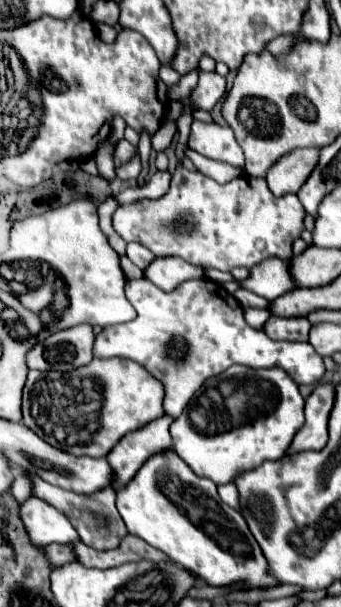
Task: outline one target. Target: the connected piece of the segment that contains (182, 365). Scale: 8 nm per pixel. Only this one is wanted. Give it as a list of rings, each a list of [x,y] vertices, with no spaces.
[[[135,279],[127,281],[125,295],[131,295],[131,305],[137,309],[137,317],[123,325],[111,325],[105,327],[95,337],[93,355],[95,357],[127,357],[139,365],[143,365],[155,379],[159,379],[165,387],[163,397],[163,409],[165,415],[171,415],[173,419],[179,417],[179,413],[185,409],[189,399],[195,395],[195,391],[203,385],[205,379],[219,375],[231,365],[247,365],[253,369],[261,367],[279,367],[283,369],[297,385],[315,385],[321,381],[325,367],[321,355],[311,347],[311,343],[291,343],[291,341],[273,341],[269,339],[261,329],[253,329],[243,319],[243,309],[239,301],[223,289],[223,285],[211,281],[211,279],[193,279],[181,283],[175,291],[161,291],[151,281]]]

